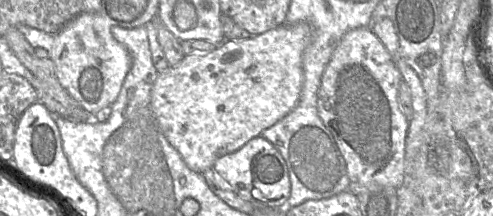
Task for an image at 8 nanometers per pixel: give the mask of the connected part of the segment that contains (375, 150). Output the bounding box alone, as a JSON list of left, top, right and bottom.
[317,27,409,196]

